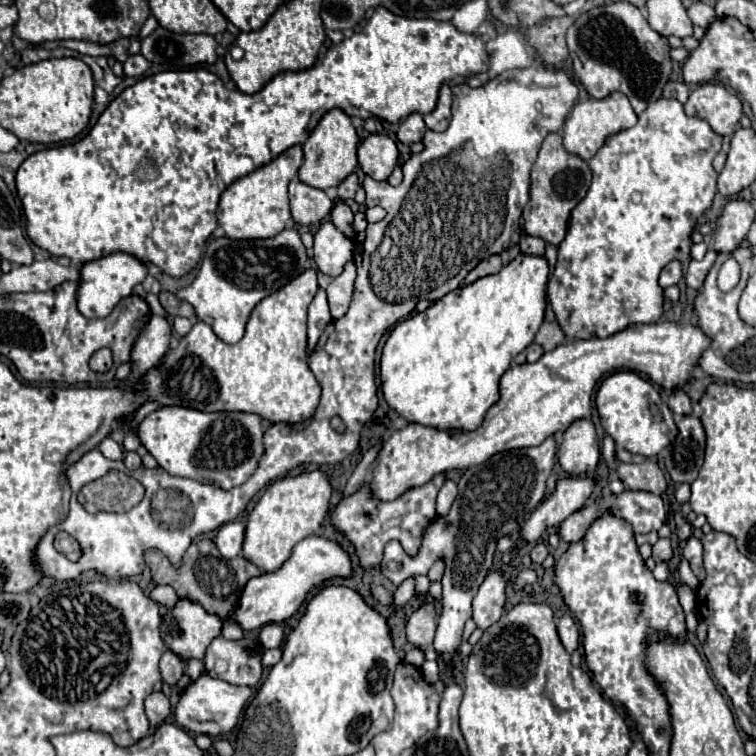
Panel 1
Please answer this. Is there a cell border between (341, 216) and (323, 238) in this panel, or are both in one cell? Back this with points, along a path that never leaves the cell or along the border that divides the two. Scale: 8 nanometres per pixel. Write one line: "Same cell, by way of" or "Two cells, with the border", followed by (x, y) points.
Two cells, with the border (328, 219), (331, 220), (331, 222), (340, 231), (342, 231), (342, 233), (346, 235), (347, 238), (352, 239)

